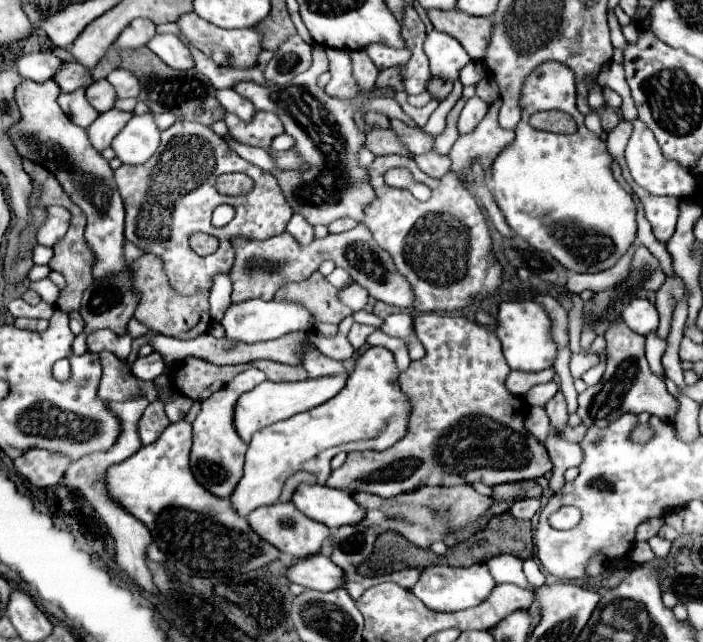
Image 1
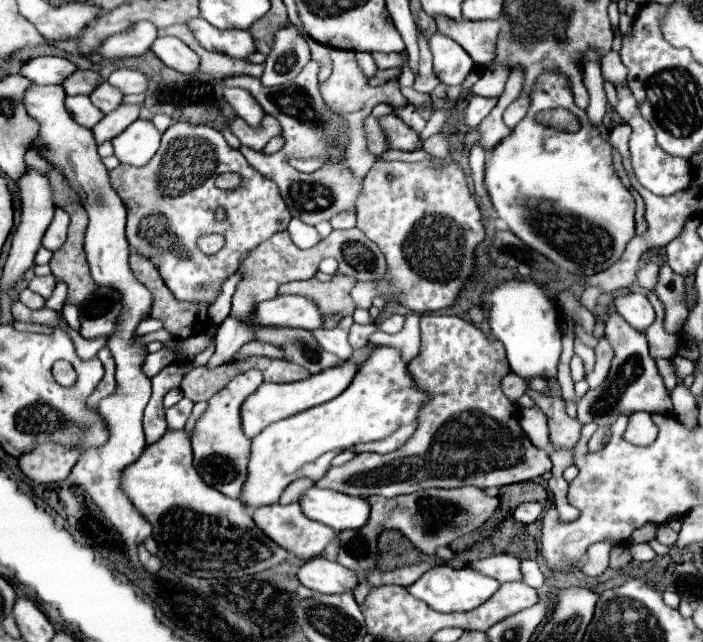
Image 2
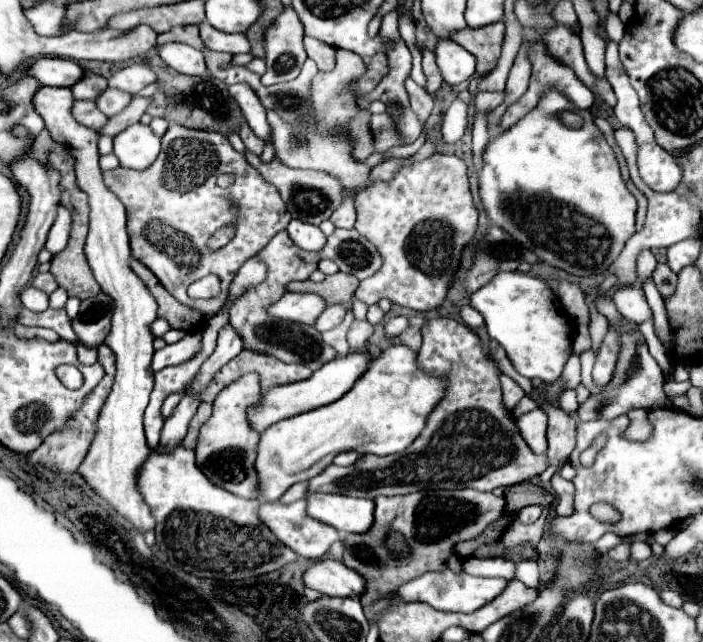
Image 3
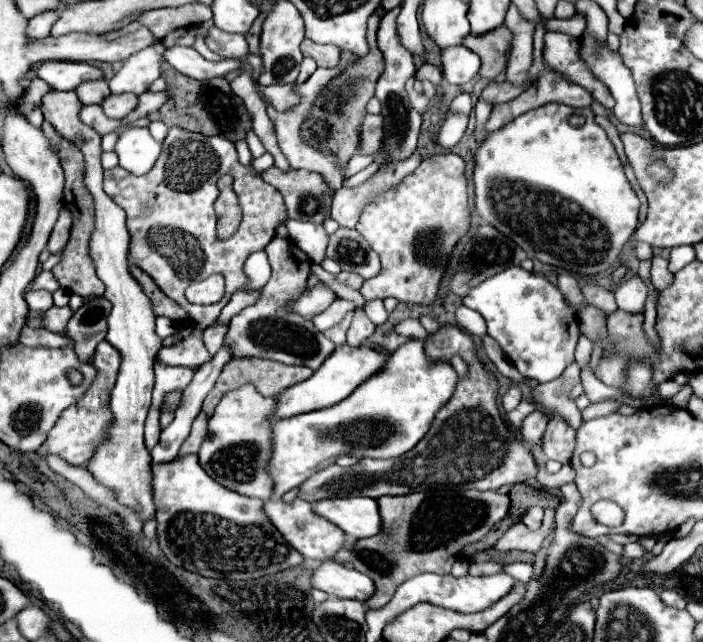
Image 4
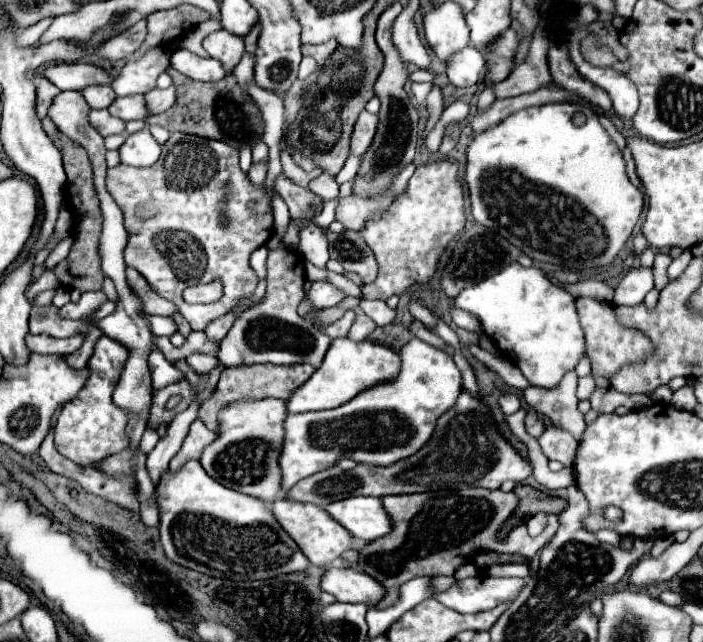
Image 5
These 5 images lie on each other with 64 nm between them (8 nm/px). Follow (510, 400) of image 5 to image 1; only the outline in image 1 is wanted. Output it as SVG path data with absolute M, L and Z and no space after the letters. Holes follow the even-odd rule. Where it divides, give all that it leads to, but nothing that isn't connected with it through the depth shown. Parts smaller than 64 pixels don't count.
M546 368L544 372L536 372L536 374L528 374L528 372L510 372L506 386L514 396L524 396L532 386L536 384L544 384L550 382L554 378L554 368Z

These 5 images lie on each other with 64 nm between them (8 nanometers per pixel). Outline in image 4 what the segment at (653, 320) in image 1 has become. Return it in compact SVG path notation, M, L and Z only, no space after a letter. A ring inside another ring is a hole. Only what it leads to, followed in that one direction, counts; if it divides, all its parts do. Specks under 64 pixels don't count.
M628 276L618 288L616 288L616 304L620 310L630 314L642 314L646 304L646 284L638 276Z

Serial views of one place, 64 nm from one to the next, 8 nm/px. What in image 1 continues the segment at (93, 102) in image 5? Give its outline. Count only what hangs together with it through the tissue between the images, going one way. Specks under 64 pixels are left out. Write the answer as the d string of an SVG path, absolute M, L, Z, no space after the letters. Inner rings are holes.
M64 62L62 68L60 68L60 72L56 72L54 80L56 80L56 84L60 86L62 92L72 92L72 90L76 90L80 86L86 88L92 82L92 76L80 64Z

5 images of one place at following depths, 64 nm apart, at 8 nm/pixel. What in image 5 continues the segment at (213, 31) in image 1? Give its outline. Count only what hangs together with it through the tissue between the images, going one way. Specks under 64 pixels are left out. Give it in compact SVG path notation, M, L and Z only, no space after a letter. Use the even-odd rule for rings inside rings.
M218 30L204 38L204 48L212 58L220 60L228 70L232 70L244 54L244 40L226 30Z

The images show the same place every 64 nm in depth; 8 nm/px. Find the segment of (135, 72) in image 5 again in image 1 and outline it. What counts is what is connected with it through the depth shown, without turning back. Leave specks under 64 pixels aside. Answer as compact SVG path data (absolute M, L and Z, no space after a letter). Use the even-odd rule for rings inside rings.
M114 70L108 74L108 82L114 86L116 96L122 98L136 98L140 84L136 80L136 76L132 76L128 70Z

